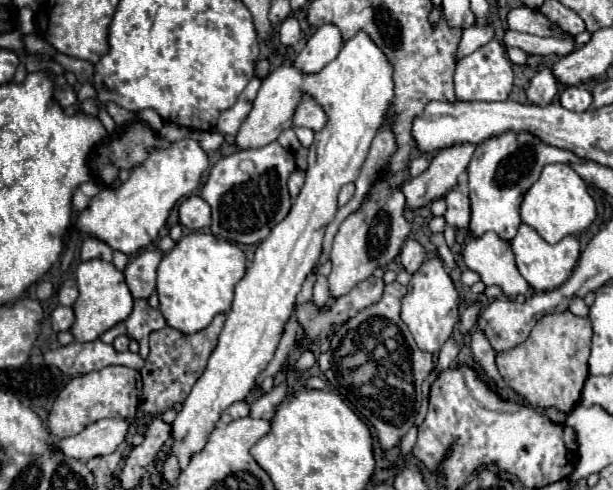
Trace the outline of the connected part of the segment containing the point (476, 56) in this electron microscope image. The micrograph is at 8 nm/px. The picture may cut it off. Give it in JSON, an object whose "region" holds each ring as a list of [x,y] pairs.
{"region":[[[491,40],[489,44],[481,46],[473,54],[461,58],[455,68],[455,94],[457,100],[461,102],[497,102],[497,100],[507,100],[513,88],[513,70],[511,62],[505,56],[505,48],[499,40]]]}

